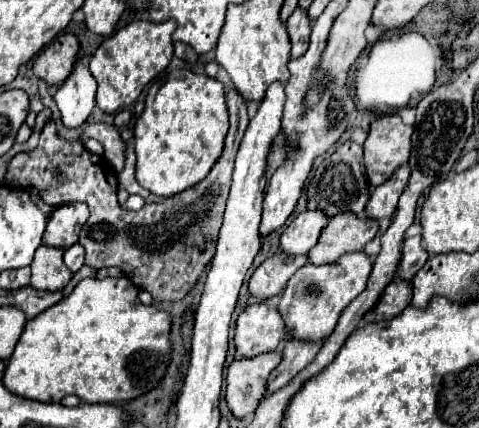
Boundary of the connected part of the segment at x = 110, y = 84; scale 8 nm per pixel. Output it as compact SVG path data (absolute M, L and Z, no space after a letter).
M136 20L106 38L90 58L90 72L98 82L96 106L106 114L116 114L118 110L134 104L142 94L144 86L154 80L172 60L172 30L176 22L166 20L162 24Z

